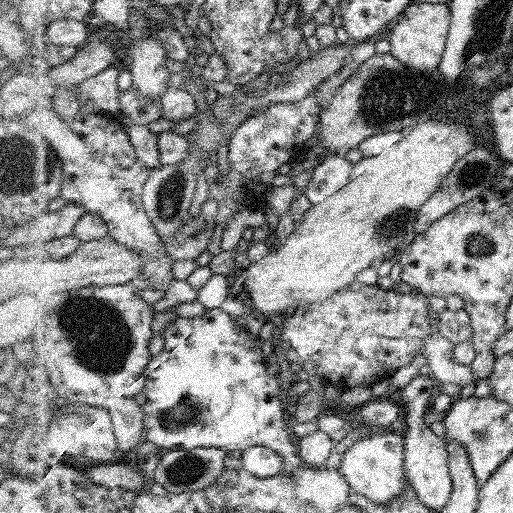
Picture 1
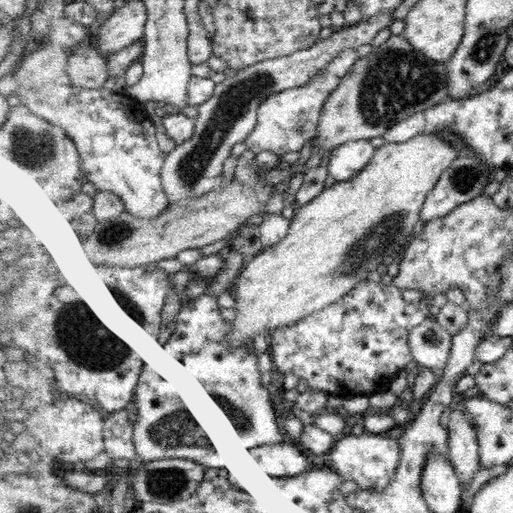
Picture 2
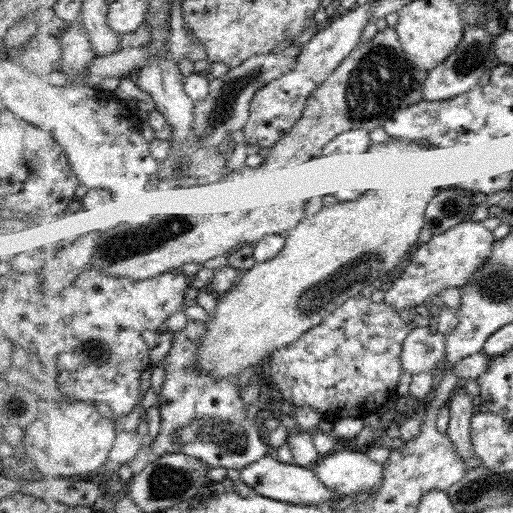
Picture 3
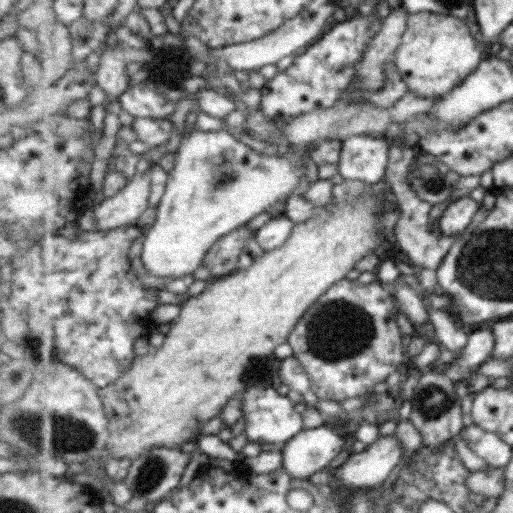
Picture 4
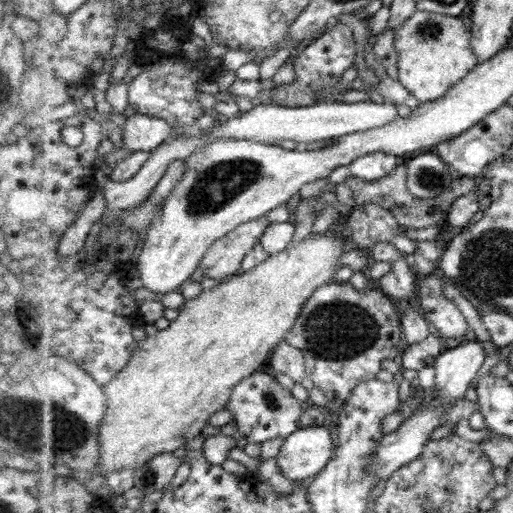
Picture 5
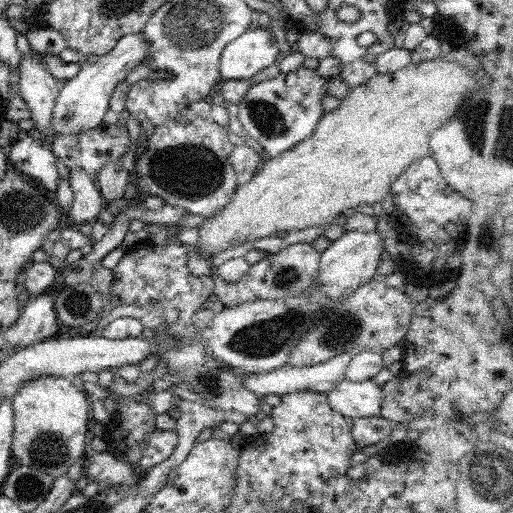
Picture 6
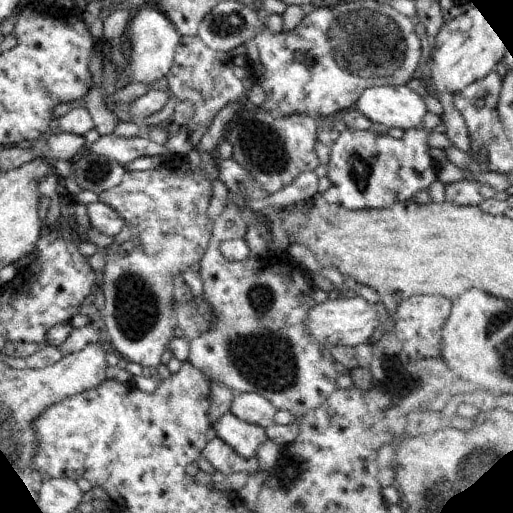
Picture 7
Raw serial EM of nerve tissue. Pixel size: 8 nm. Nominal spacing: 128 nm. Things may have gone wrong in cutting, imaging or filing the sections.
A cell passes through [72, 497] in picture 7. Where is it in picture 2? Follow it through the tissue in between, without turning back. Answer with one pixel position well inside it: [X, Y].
[128, 25]

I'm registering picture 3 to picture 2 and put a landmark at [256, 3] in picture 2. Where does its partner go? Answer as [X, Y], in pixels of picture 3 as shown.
[249, 0]

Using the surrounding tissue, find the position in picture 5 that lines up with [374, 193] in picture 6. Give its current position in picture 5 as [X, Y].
[151, 339]

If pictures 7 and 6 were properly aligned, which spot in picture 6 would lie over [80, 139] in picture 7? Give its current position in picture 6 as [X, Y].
[47, 290]

